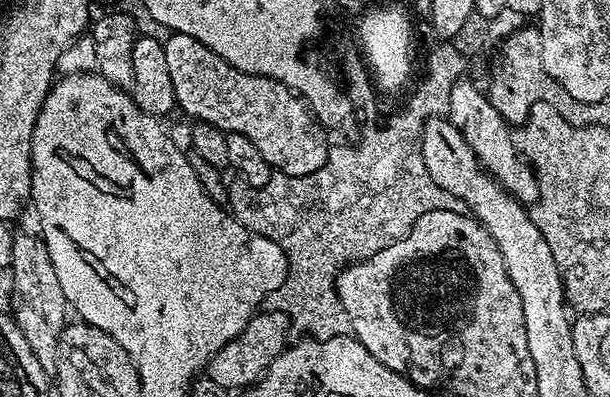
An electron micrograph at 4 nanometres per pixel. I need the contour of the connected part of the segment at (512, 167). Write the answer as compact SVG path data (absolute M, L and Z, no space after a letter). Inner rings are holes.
M465 79L457 81L450 93L446 117L460 126L462 135L470 143L480 164L511 197L516 197L521 203L535 203L539 199L539 183L536 181L535 170L522 156L517 142L512 142L513 130L490 103L487 92L481 86L479 89L474 82Z

